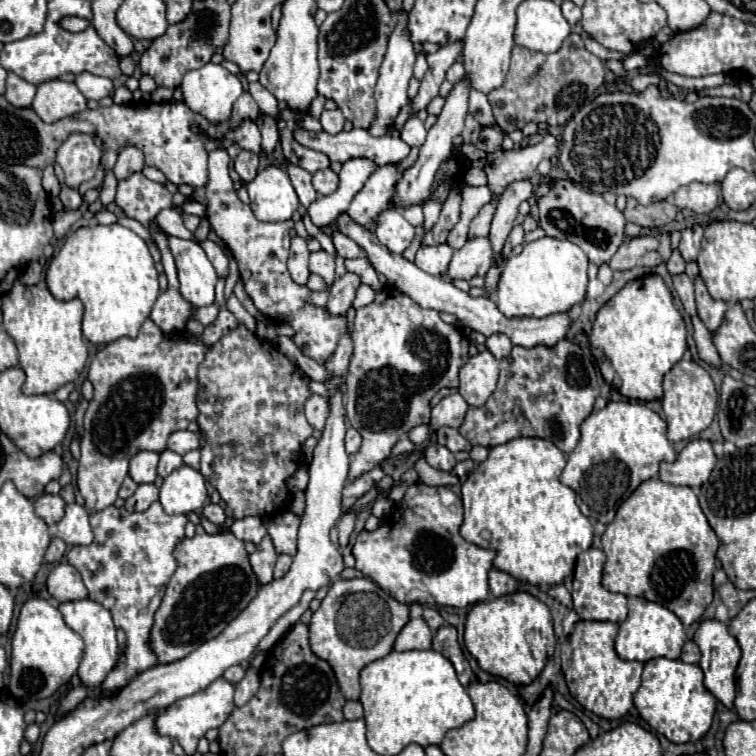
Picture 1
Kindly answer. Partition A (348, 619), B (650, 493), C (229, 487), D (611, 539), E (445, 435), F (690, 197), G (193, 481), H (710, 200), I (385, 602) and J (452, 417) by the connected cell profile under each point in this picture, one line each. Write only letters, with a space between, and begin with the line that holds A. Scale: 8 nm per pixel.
A I
B D
C
E
F H
G
J

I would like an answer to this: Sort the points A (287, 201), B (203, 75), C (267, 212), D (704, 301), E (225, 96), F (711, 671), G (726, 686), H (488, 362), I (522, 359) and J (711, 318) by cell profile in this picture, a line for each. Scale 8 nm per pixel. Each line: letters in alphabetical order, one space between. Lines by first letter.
A C
B E
D J
F G
H
I

